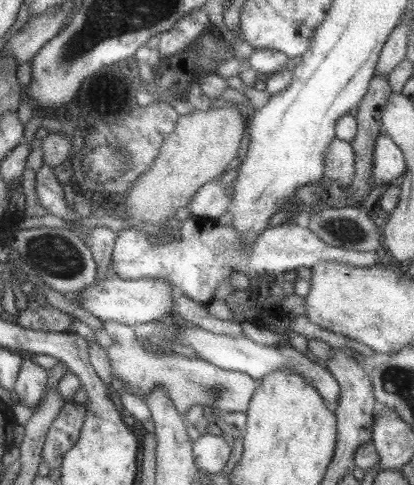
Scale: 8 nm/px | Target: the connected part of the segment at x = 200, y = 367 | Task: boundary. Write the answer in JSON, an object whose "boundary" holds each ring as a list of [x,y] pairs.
{"boundary":[[[107,321],[102,323],[106,334],[112,339],[112,344],[105,349],[111,365],[111,379],[119,377],[126,393],[132,392],[144,399],[155,387],[165,389],[166,395],[172,400],[176,413],[186,425],[185,413],[194,405],[212,408],[218,414],[228,412],[246,412],[249,409],[250,398],[261,382],[245,373],[220,369],[200,358],[188,358],[183,352],[175,351],[164,356],[154,356],[147,353],[136,341],[133,328],[120,322]]]}

